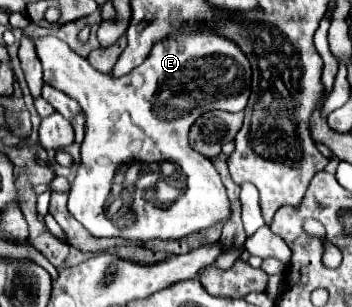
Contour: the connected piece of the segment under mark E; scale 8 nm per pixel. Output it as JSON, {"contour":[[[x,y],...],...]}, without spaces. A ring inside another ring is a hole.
{"contour":[[[195,24],[189,28],[183,26],[177,34],[157,42],[141,66],[121,77],[93,70],[85,58],[77,56],[63,40],[55,36],[37,38],[35,48],[43,64],[43,80],[77,100],[85,113],[86,132],[81,144],[81,164],[71,184],[69,212],[93,236],[123,236],[139,240],[181,238],[191,232],[205,230],[215,222],[225,224],[229,220],[231,210],[221,176],[215,166],[207,162],[207,158],[189,146],[187,134],[193,122],[205,112],[241,112],[245,108],[251,90],[251,64],[235,42],[219,36],[209,24]],[[165,178],[185,178],[185,188],[179,202],[159,208],[153,204],[153,196],[157,182]]]}

